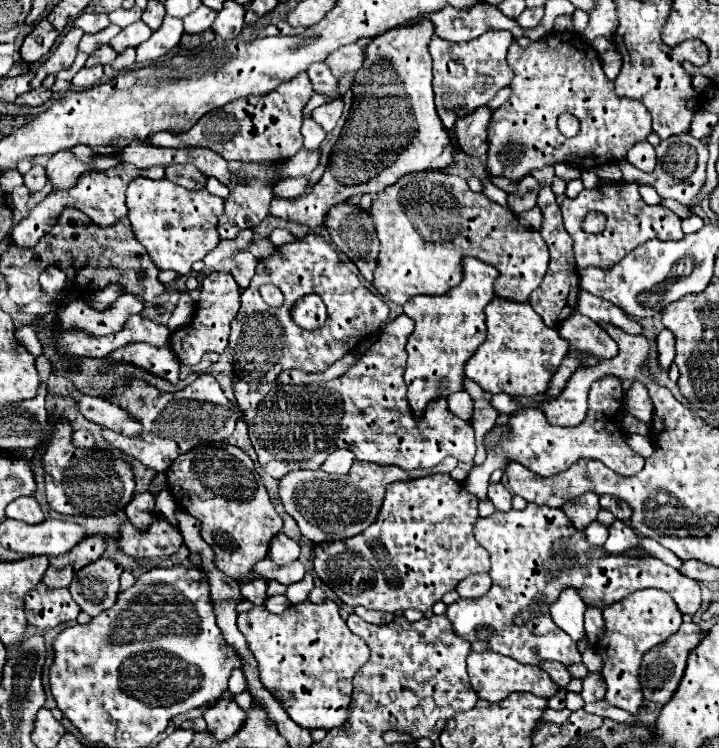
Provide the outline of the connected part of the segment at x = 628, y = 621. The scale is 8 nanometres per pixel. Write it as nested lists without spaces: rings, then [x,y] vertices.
[[[642,590],[630,594],[626,600],[620,600],[612,606],[604,608],[604,622],[606,632],[602,640],[596,644],[596,652],[604,660],[602,678],[608,684],[606,700],[622,710],[632,714],[638,712],[642,706],[642,686],[640,686],[640,662],[648,648],[662,644],[668,636],[678,632],[682,624],[682,614],[670,596],[662,590]]]

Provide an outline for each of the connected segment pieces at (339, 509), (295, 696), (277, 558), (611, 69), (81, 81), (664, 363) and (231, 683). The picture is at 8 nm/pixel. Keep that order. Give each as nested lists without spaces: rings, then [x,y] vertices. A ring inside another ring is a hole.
[[[354,462],[344,476],[326,474],[322,470],[296,470],[280,480],[280,500],[310,542],[342,540],[354,536],[358,526],[366,530],[376,520],[390,482],[410,480],[412,476],[416,474],[398,466],[380,466],[372,462]]]
[[[326,598],[322,604],[304,600],[300,604],[288,606],[280,616],[270,614],[266,606],[254,606],[252,610],[242,612],[238,616],[238,628],[250,644],[250,652],[254,652],[262,684],[266,684],[266,690],[282,704],[282,708],[286,708],[286,714],[298,726],[308,730],[332,730],[348,720],[352,678],[358,672],[358,668],[368,660],[370,650],[360,636],[350,632],[346,620],[340,616],[340,606],[334,600]]]
[[[286,534],[274,536],[274,540],[270,544],[270,556],[274,562],[288,564],[288,562],[296,560],[298,554],[300,554],[300,546],[294,540],[290,540]]]
[[[612,46],[608,48],[604,54],[602,54],[602,66],[604,66],[604,72],[610,80],[614,80],[620,72],[620,66],[622,66],[622,58],[620,58],[620,52]]]
[[[96,64],[96,66],[92,66],[92,68],[86,68],[86,66],[84,66],[84,68],[72,78],[72,84],[74,84],[74,88],[89,89],[95,84],[98,84],[101,78],[102,66],[100,66],[100,64]]]
[[[662,330],[656,336],[656,350],[658,350],[658,366],[668,370],[674,362],[674,336],[668,330]]]
[[[242,664],[232,670],[232,676],[228,680],[228,688],[230,688],[232,694],[238,694],[238,692],[246,690],[246,676],[242,676]]]

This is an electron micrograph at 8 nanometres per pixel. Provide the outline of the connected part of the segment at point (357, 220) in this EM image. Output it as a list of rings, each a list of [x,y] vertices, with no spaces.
[[[342,202],[326,214],[326,228],[332,242],[358,266],[362,276],[372,282],[378,260],[378,234],[370,212],[352,202]]]

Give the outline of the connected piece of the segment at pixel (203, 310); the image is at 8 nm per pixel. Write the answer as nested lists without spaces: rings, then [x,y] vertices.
[[[224,272],[208,274],[202,280],[198,308],[194,312],[194,318],[170,336],[170,348],[172,348],[172,352],[176,354],[180,363],[194,366],[200,362],[206,352],[222,354],[228,346],[230,322],[238,314],[238,308],[240,308],[240,288],[234,282],[234,278],[230,274],[224,274]]]

